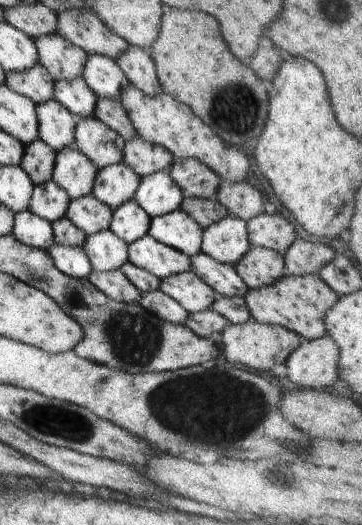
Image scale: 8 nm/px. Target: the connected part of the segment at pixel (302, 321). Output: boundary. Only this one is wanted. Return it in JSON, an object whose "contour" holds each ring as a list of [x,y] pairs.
{"contour":[[[284,274],[282,278],[268,286],[248,289],[244,298],[253,319],[259,323],[284,327],[299,334],[306,341],[320,338],[326,333],[324,326],[326,311],[339,299],[319,275],[290,274]]]}

